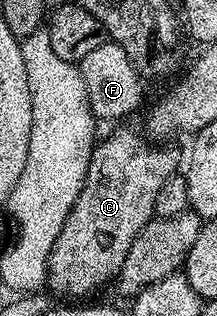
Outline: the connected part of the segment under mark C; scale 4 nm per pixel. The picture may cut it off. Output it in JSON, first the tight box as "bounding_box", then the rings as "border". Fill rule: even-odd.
{"bounding_box":[46,129,182,299],"border":[[[116,129],[105,141],[103,138],[93,148],[82,191],[50,251],[46,285],[58,296],[72,297],[68,299],[88,299],[95,289],[100,289],[103,285],[111,286],[115,282],[122,263],[126,263],[126,255],[134,239],[142,231],[142,227],[146,227],[149,221],[153,220],[158,190],[162,188],[162,183],[177,176],[179,169],[176,168],[179,165],[181,168],[182,153],[171,149],[168,146],[171,144],[153,143],[143,132],[141,133],[136,129]]]}

